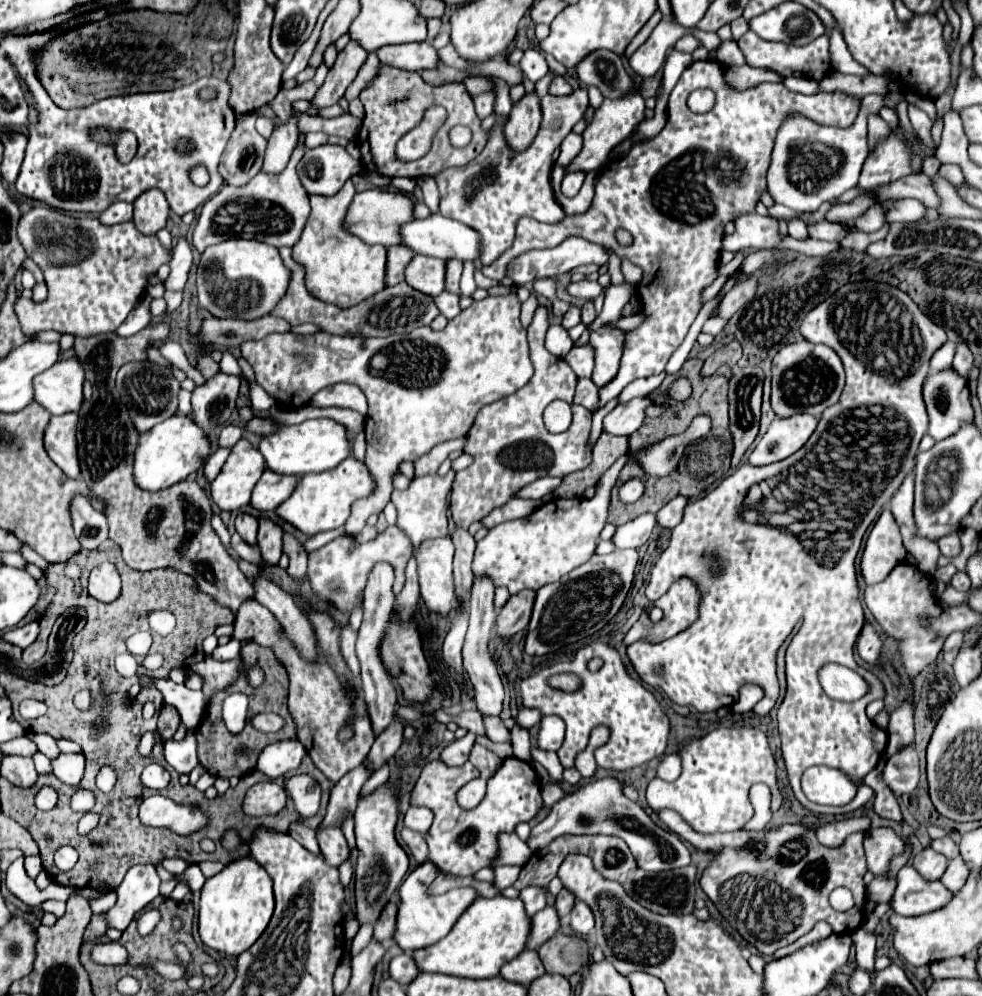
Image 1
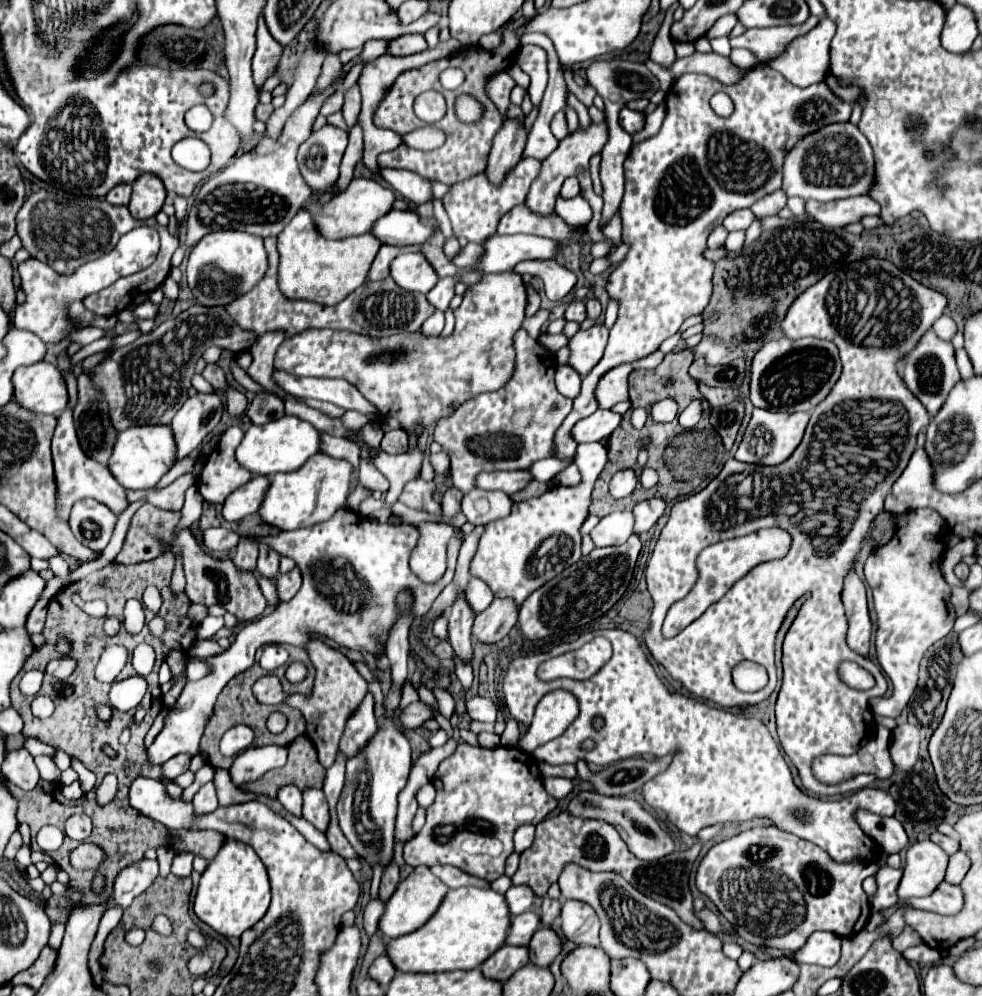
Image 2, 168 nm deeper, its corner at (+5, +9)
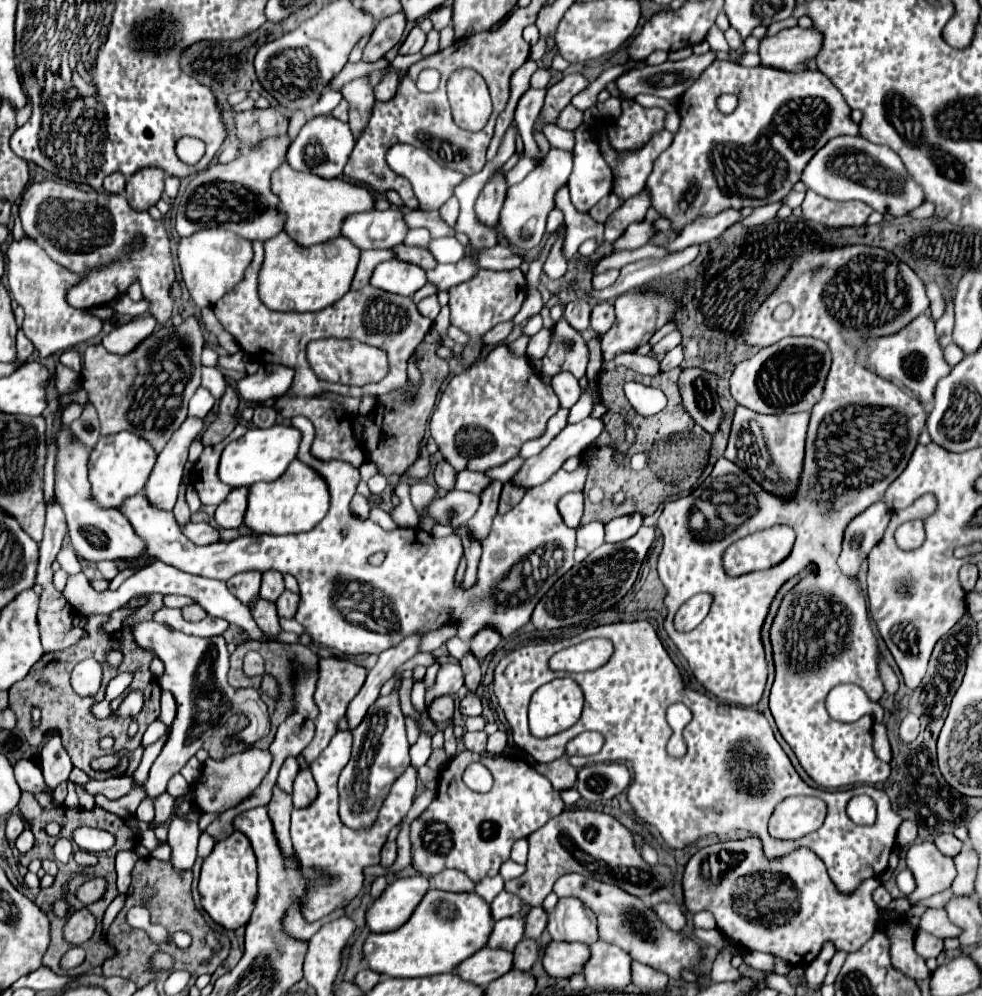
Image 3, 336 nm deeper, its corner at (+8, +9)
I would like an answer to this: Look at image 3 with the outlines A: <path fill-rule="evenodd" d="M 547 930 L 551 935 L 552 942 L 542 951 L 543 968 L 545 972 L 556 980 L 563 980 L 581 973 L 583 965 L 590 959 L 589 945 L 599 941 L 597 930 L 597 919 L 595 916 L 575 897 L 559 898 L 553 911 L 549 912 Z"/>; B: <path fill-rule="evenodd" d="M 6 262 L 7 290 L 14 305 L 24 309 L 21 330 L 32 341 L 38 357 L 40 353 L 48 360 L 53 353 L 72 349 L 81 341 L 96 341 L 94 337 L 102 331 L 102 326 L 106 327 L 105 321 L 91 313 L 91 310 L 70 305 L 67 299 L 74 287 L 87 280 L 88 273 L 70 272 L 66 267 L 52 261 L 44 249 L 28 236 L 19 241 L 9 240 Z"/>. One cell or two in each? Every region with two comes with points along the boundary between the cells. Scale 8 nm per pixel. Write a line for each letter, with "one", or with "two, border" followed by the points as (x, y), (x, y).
A: two, border (552, 940), (584, 942), (588, 945)
B: one

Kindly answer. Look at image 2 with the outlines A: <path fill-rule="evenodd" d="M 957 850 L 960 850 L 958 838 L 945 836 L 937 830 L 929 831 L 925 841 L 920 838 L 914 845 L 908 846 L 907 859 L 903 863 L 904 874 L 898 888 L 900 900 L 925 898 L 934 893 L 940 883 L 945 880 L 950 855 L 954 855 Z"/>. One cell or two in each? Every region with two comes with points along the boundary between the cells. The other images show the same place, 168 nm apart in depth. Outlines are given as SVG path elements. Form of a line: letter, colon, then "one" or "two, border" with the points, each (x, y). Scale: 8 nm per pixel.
A: two, border (928, 836), (938, 845), (949, 856)

